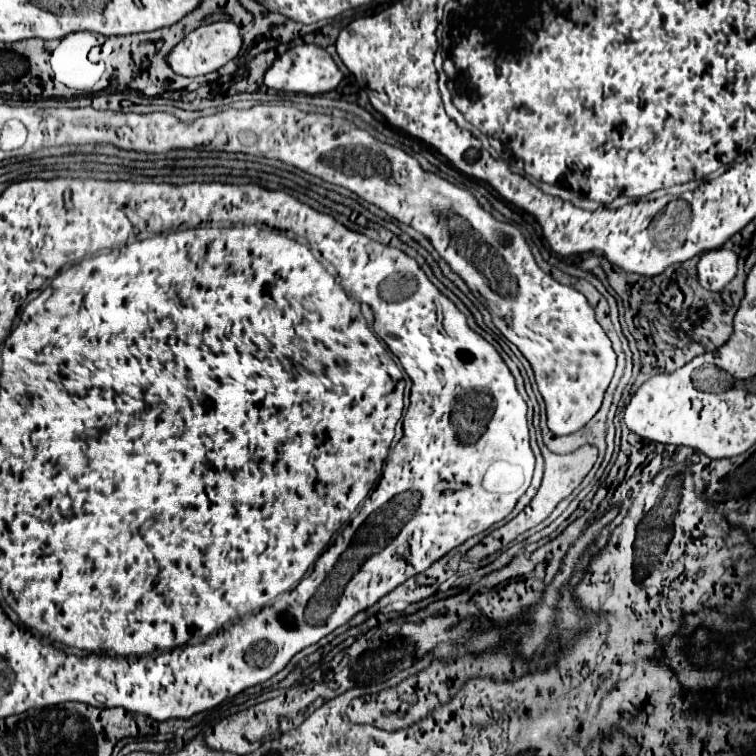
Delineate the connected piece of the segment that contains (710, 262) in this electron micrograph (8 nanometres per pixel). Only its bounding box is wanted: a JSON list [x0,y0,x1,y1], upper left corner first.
[697,249,737,291]

